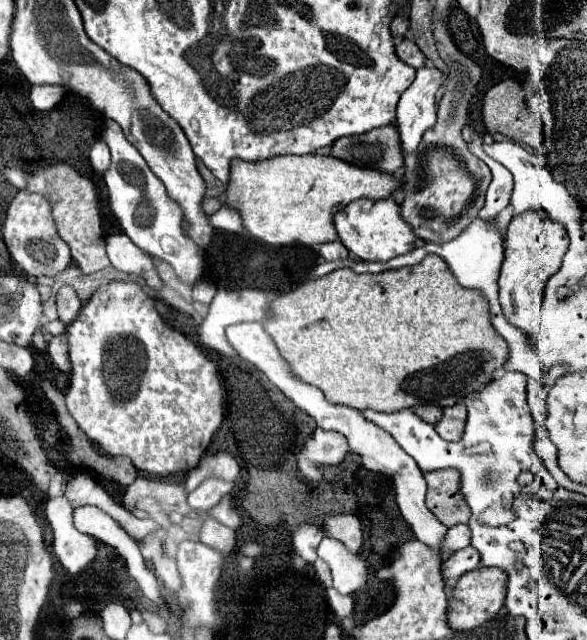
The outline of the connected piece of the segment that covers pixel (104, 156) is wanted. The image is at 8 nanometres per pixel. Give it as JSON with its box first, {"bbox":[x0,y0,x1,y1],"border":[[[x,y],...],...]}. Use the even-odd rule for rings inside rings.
{"bbox":[89,139,110,173],"border":[[[98,139],[92,145],[92,149],[89,152],[89,160],[96,173],[102,173],[102,171],[108,169],[108,165],[110,165],[110,149],[108,149],[104,139]]]}

